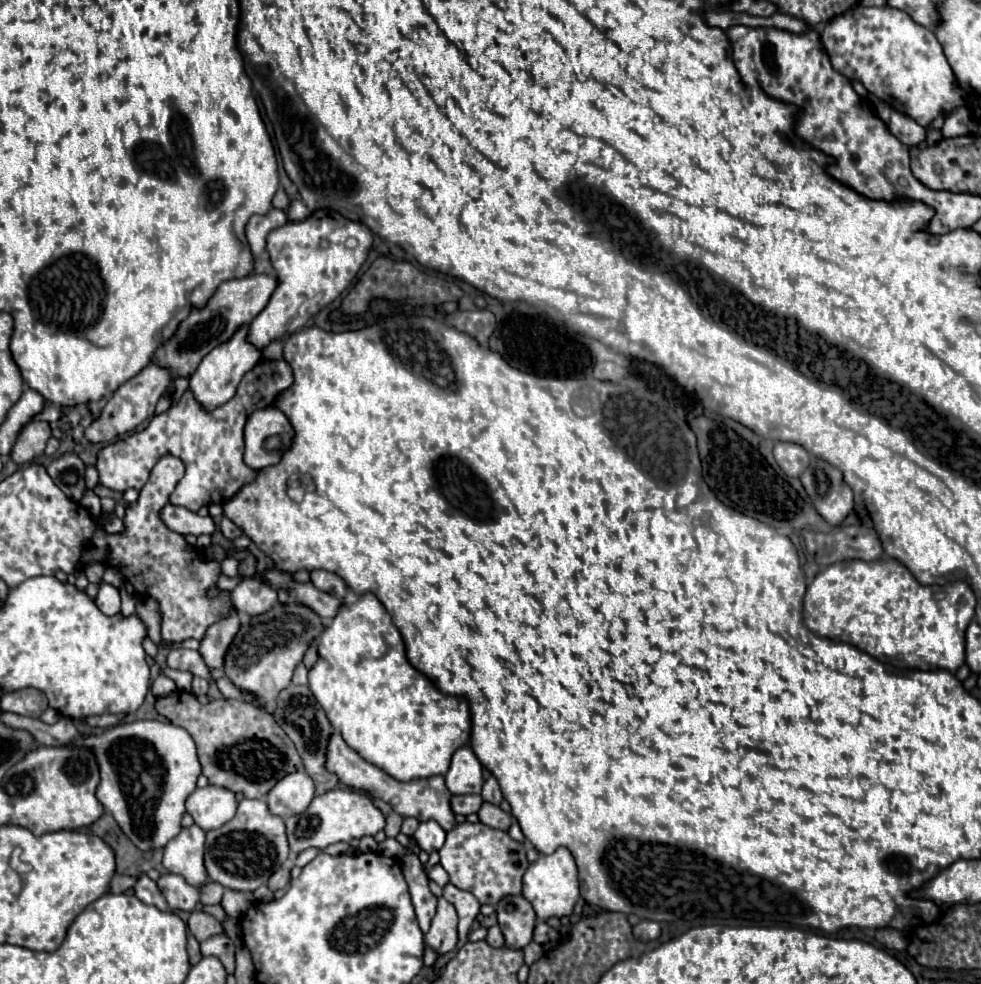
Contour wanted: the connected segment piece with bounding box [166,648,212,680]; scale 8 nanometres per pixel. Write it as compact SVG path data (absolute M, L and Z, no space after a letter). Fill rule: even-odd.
M176 648L168 654L168 666L170 668L176 668L176 670L188 670L192 672L194 676L200 676L200 678L206 678L206 680L212 680L210 676L210 670L208 666L204 664L202 656L198 650L188 650L188 648Z

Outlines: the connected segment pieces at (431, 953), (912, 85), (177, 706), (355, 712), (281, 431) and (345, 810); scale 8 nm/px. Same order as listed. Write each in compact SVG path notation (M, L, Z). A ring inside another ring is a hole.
M444 896L438 898L438 910L432 920L430 932L426 934L426 952L424 952L424 964L432 966L434 960L440 954L448 954L458 944L458 914L450 902L446 902Z
M858 4L822 26L822 44L840 74L850 80L860 80L870 94L910 116L920 126L928 126L942 110L950 112L964 100L964 92L954 84L956 76L936 34L916 24L902 10Z
M174 692L158 698L156 710L172 724L190 732L198 746L202 774L214 786L242 792L246 798L264 798L280 778L302 768L302 758L274 716L250 702L220 698L200 704L194 694Z
M374 594L340 608L320 636L318 662L308 680L344 742L400 782L446 774L452 754L470 740L468 700L442 694L408 662L404 640Z
M276 408L256 410L248 416L244 426L244 462L252 470L278 464L282 454L290 448L294 430L288 418Z
M334 788L314 796L314 800L310 802L310 806L304 810L302 816L300 814L290 816L284 818L284 822L286 822L288 844L294 854L300 854L306 848L324 850L326 846L336 842L350 842L354 838L374 836L384 828L384 816L378 808L374 808L370 796L350 788Z

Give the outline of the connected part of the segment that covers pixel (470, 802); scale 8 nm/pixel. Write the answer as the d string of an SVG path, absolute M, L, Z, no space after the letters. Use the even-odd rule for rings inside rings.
M468 794L468 796L452 796L452 810L456 814L468 816L468 814L476 814L482 806L482 796L478 794Z

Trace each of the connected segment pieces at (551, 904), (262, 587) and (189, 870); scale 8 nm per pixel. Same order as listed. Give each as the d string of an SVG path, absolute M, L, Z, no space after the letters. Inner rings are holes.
M558 848L554 854L540 856L536 862L532 862L522 876L522 884L524 884L522 896L528 898L540 920L548 920L550 916L558 916L558 918L570 916L580 896L578 868L568 848Z
M250 578L242 580L230 592L230 598L238 612L240 626L243 626L250 622L252 616L264 614L276 604L276 590L256 578Z
M192 824L190 828L182 828L182 832L172 838L166 846L164 846L164 868L172 874L180 874L186 878L188 884L200 888L202 884L208 882L208 874L206 874L206 868L204 868L204 836L206 832L200 830L200 826Z

